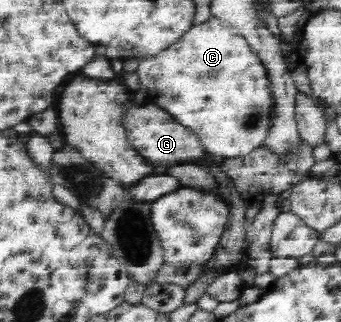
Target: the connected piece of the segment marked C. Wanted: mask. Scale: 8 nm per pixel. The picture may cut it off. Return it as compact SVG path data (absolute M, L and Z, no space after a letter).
M211 16L201 24L192 25L177 39L177 43L170 44L153 57L138 60L136 73L140 85L147 88L148 101L168 111L177 123L197 135L207 154L235 159L262 145L269 127L272 104L265 69L247 40L220 19Z

